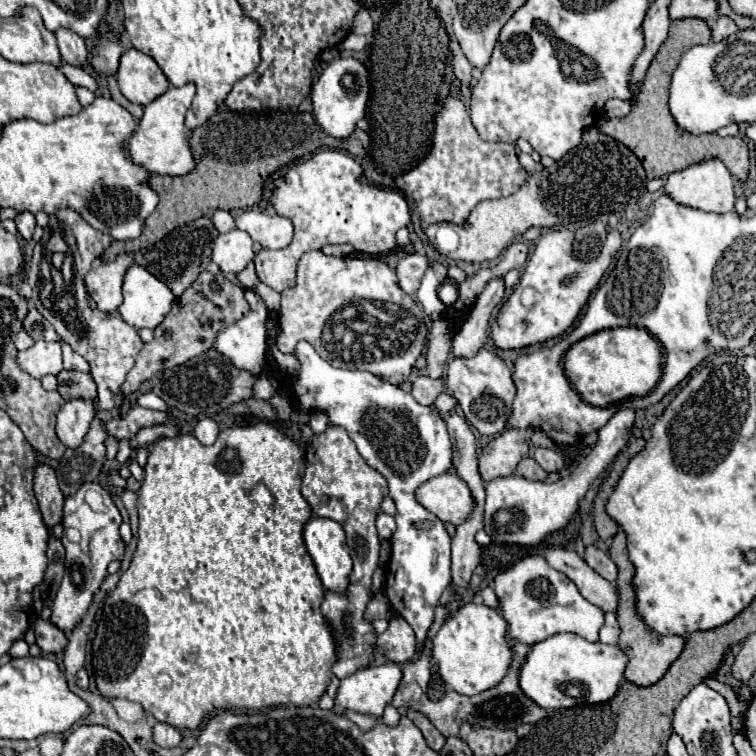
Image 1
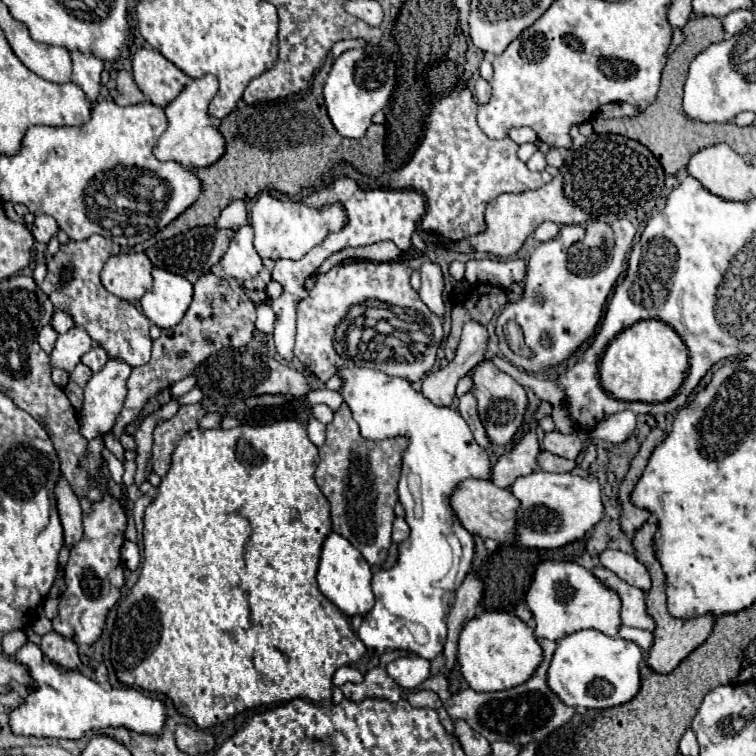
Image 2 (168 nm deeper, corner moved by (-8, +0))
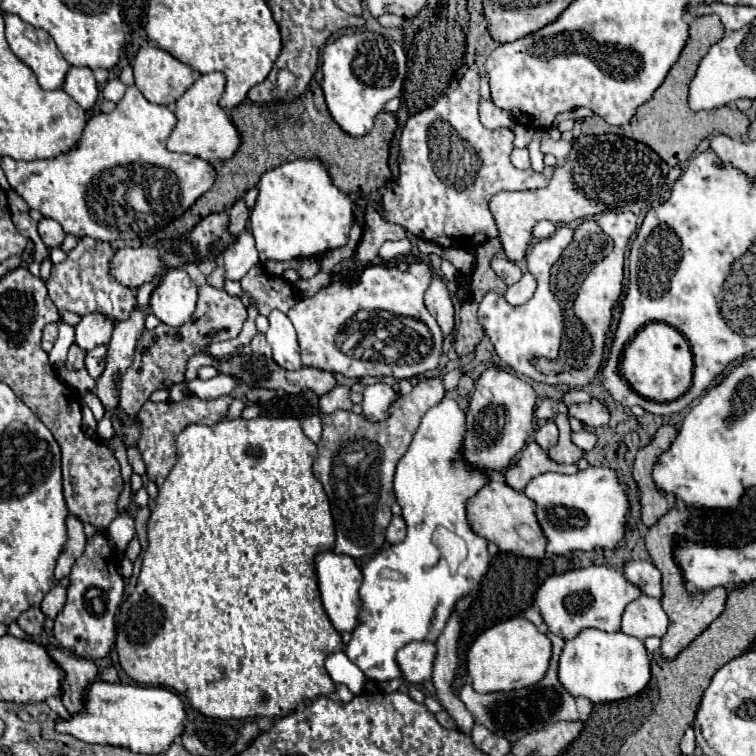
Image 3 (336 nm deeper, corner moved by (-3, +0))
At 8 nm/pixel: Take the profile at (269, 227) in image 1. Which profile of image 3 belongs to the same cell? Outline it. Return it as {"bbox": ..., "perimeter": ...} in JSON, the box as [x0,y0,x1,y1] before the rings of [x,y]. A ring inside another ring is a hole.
{"bbox":[249,160,353,262],"perimeter":[[[295,160],[281,164],[261,176],[259,182],[259,196],[249,216],[251,234],[257,244],[257,252],[261,262],[277,260],[277,262],[291,262],[295,258],[309,258],[321,256],[327,250],[335,250],[347,244],[349,230],[353,226],[353,202],[347,194],[339,192],[327,174],[327,168],[321,160]]]}

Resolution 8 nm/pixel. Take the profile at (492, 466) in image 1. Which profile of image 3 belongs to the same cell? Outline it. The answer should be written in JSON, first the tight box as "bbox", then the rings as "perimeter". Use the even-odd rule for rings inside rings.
{"bbox":[505,442,579,490],"perimeter":[[[529,442],[525,444],[525,448],[521,450],[519,458],[507,466],[505,470],[505,482],[515,488],[515,490],[523,490],[525,484],[543,474],[543,472],[561,472],[561,474],[575,474],[579,468],[577,464],[573,466],[563,466],[563,464],[555,464],[547,458],[547,454],[543,452],[543,448],[539,448],[537,442]]]}

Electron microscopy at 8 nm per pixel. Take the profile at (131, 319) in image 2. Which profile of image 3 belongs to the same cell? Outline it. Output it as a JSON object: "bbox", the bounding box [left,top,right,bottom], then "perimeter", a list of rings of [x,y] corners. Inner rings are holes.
{"bbox":[45,238,137,320],"perimeter":[[[81,238],[77,246],[67,254],[67,258],[61,264],[55,264],[51,268],[51,274],[45,282],[49,290],[49,298],[57,308],[67,308],[75,314],[103,314],[109,320],[127,320],[131,318],[131,312],[137,308],[135,292],[121,286],[109,276],[109,262],[115,250],[109,242],[93,240],[93,238]]]}

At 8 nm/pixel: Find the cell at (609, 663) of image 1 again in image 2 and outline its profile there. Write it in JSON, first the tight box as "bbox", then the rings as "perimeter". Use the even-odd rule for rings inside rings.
{"bbox":[548,630,642,708],"perimeter":[[[580,630],[558,642],[548,670],[548,686],[568,706],[608,708],[632,700],[640,690],[642,650],[620,636],[606,636],[598,630]]]}

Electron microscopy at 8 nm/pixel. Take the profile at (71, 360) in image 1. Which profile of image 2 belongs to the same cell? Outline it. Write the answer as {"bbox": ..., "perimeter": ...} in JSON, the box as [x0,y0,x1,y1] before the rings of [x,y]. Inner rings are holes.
{"bbox":[82,348,108,372],"perimeter":[[[94,348],[92,352],[86,352],[82,356],[82,362],[92,370],[92,372],[100,372],[100,368],[106,364],[108,360],[108,354],[104,348]]]}

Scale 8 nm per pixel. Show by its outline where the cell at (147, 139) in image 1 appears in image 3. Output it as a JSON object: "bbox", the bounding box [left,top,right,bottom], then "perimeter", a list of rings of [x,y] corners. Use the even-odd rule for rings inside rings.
{"bbox":[167,72,239,162],"perimeter":[[[221,72],[203,74],[195,80],[195,84],[175,102],[175,116],[177,124],[167,140],[167,150],[179,152],[179,154],[191,154],[199,156],[207,162],[227,160],[235,154],[239,148],[239,132],[233,126],[231,118],[225,114],[223,108],[219,108],[219,98],[225,88],[225,76]]]}

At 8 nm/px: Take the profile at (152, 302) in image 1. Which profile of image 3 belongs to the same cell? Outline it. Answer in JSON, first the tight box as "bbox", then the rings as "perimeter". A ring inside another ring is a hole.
{"bbox":[149,270,197,326],"perimeter":[[[167,270],[153,290],[149,310],[167,326],[185,324],[197,302],[197,286],[185,270]]]}

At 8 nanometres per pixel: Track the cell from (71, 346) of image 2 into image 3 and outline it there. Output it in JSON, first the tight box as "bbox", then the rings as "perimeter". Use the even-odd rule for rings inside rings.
{"bbox":[75,314,113,352],"perimeter":[[[87,314],[81,318],[81,322],[75,326],[75,344],[89,352],[91,348],[99,344],[107,344],[113,332],[113,320],[107,320],[99,314]]]}

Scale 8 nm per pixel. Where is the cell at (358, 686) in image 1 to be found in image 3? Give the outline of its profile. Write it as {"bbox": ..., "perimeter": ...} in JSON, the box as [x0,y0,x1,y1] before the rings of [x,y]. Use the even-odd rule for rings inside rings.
{"bbox":[397,642,435,684],"perimeter":[[[411,642],[397,652],[397,664],[403,672],[403,678],[411,684],[421,684],[431,678],[433,660],[435,660],[433,642]]]}

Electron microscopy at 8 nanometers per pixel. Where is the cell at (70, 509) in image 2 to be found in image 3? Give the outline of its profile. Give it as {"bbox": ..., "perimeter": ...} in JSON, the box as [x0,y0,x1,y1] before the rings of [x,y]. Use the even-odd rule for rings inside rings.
{"bbox":[55,516,87,580],"perimeter":[[[75,516],[67,518],[67,542],[57,558],[57,566],[55,566],[55,580],[61,580],[65,576],[69,576],[69,570],[73,566],[73,562],[83,554],[85,550],[85,542],[87,536],[83,532],[83,522],[75,520]]]}

